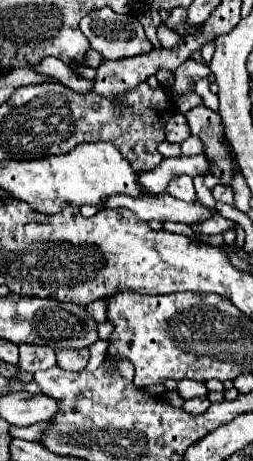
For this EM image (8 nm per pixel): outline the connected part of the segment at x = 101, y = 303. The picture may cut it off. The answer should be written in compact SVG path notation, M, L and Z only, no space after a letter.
M99 298L99 300L95 300L95 302L91 302L91 304L87 306L87 312L89 312L97 322L105 322L105 320L107 320L107 316L105 316L105 300L107 300L107 298Z

